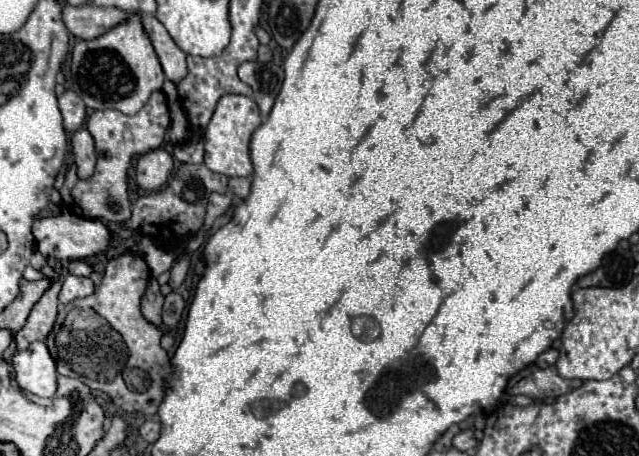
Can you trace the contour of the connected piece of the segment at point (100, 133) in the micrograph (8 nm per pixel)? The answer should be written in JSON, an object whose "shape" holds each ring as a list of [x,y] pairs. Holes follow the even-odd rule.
{"shape":[[[154,91],[148,99],[148,103],[136,113],[136,115],[124,115],[114,109],[94,111],[88,121],[86,129],[92,133],[96,141],[96,171],[90,179],[80,181],[77,175],[77,167],[72,164],[65,174],[64,187],[60,189],[64,205],[78,217],[86,219],[104,219],[104,221],[116,221],[124,223],[132,215],[132,203],[128,199],[128,167],[134,155],[142,155],[146,151],[158,149],[164,141],[164,135],[170,127],[170,115],[166,107],[166,97],[162,91]],[[108,201],[118,201],[124,205],[124,213],[110,213]]]}

